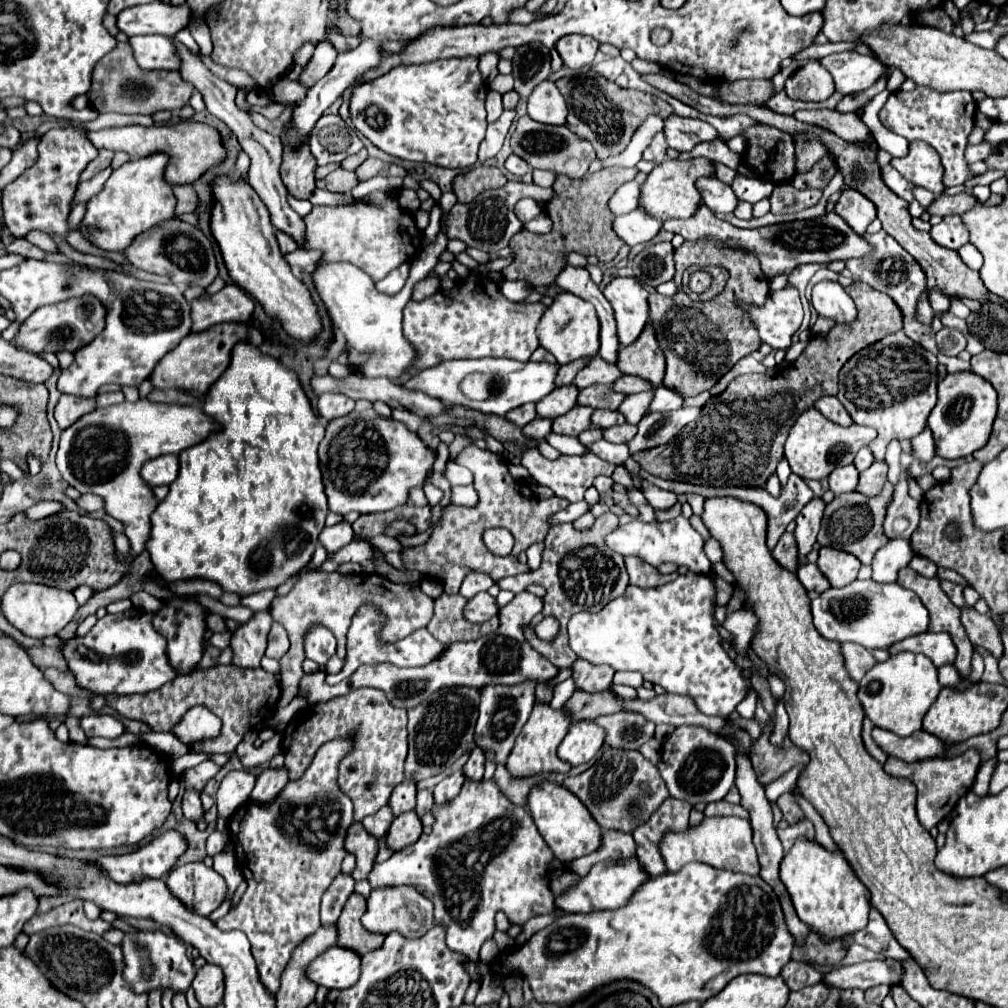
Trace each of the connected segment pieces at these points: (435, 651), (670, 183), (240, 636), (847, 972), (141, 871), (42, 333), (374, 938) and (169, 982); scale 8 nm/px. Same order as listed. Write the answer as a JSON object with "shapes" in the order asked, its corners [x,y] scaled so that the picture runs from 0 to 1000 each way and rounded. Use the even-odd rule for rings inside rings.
{"shapes":[[[[362,596],[354,608],[348,614],[348,622],[344,628],[344,652],[342,652],[342,660],[334,670],[324,670],[324,678],[332,680],[340,674],[344,674],[348,668],[354,666],[356,660],[370,660],[370,658],[390,658],[394,662],[416,662],[420,658],[430,656],[438,646],[439,646],[439,638],[436,638],[434,634],[430,634],[430,630],[424,628],[422,622],[410,626],[408,630],[404,630],[402,634],[396,634],[392,638],[384,638],[378,634],[378,624],[384,620],[384,610],[372,600]]],[[[689,156],[689,158],[682,158],[682,160],[660,158],[656,164],[652,164],[642,174],[640,182],[636,184],[634,203],[640,207],[642,213],[646,213],[654,219],[662,219],[666,215],[684,215],[695,201],[695,193],[689,188],[689,180],[695,174],[707,174],[707,166],[705,166],[703,158],[699,158],[699,156]]],[[[255,606],[251,612],[237,620],[235,626],[229,630],[229,644],[233,648],[231,660],[237,662],[257,662],[257,656],[265,642],[265,628],[269,624],[269,610],[267,606]]],[[[872,951],[872,953],[856,953],[850,957],[840,959],[828,959],[818,967],[818,973],[824,975],[824,979],[850,979],[850,981],[862,981],[868,977],[890,977],[894,975],[896,957],[890,951]]],[[[166,824],[134,846],[116,848],[116,850],[100,850],[96,856],[116,876],[140,874],[142,870],[158,872],[170,864],[172,856],[184,842],[186,842],[184,832],[176,824]]],[[[82,293],[76,297],[68,297],[64,301],[45,303],[45,305],[39,305],[37,309],[33,309],[31,314],[27,314],[21,320],[21,326],[15,332],[15,342],[19,346],[35,350],[35,352],[59,350],[59,348],[74,350],[76,346],[90,340],[92,334],[102,328],[102,324],[104,324],[104,307],[102,307],[100,299],[94,297],[92,293],[90,295]]],[[[348,886],[338,910],[334,914],[336,918],[336,934],[334,938],[352,941],[356,947],[362,947],[374,939],[378,939],[382,928],[378,926],[368,926],[358,918],[358,908],[362,906],[362,890],[356,886]]],[[[138,924],[136,928],[126,928],[122,932],[122,947],[124,947],[124,971],[136,983],[152,983],[154,979],[172,979],[172,983],[186,983],[193,969],[193,959],[184,945],[184,938],[176,930],[168,930],[160,924]]]]}

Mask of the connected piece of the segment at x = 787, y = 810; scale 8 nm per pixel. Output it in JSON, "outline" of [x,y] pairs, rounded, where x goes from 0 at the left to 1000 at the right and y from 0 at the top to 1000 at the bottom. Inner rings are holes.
{"outline":[[[777,787],[777,789],[771,793],[771,799],[773,799],[773,803],[775,803],[775,807],[777,807],[777,811],[781,813],[783,818],[787,818],[787,816],[791,816],[793,813],[797,813],[797,805],[793,803],[793,799],[789,797],[789,793],[787,793],[785,787]]]}

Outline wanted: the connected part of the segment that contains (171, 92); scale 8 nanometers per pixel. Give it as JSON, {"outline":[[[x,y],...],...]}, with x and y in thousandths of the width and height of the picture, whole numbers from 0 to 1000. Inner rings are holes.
{"outline":[[[116,43],[116,47],[100,59],[96,64],[96,70],[92,70],[92,86],[86,90],[90,106],[94,106],[98,112],[142,112],[150,114],[154,110],[162,108],[180,108],[184,102],[188,102],[193,86],[189,82],[184,82],[178,74],[178,70],[144,70],[140,68],[128,51],[126,43]]]}

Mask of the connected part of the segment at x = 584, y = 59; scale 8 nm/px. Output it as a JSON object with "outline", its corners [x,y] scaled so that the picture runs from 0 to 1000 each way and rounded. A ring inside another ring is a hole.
{"outline":[[[561,35],[553,41],[551,49],[555,51],[559,64],[564,68],[578,68],[584,66],[594,43],[584,35]]]}

